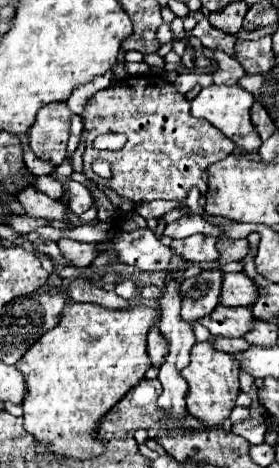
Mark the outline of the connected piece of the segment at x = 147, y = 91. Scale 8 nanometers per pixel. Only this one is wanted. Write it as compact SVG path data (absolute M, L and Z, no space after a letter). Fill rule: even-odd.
M130 76L103 91L97 91L87 101L81 117L85 121L85 129L89 129L83 153L85 177L107 185L131 203L145 203L153 199L183 203L191 187L197 187L201 195L205 195L207 167L225 159L235 149L233 141L229 141L229 137L225 137L217 127L191 115L189 101L175 89L173 83L157 77ZM107 133L127 135L125 147L119 151L95 149L95 137ZM97 159L109 161L111 179L101 179L91 171L91 165Z

